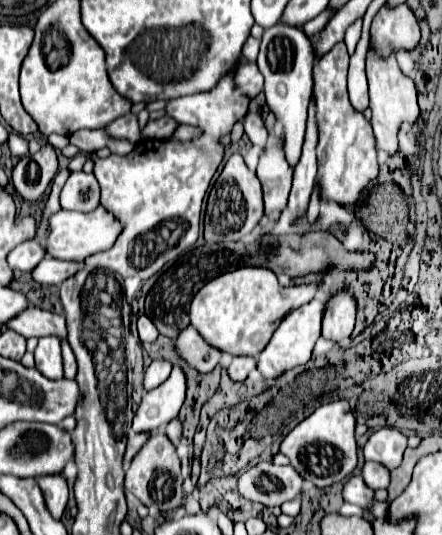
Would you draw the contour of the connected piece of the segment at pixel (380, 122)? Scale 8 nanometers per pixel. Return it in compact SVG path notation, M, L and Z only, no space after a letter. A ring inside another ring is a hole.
M368 48L368 54L366 54L366 76L368 76L368 84L370 84L370 110L372 110L370 122L374 128L378 150L382 150L388 156L396 154L398 152L398 138L396 136L398 136L400 124L402 122L412 124L420 116L414 82L402 74L394 54L386 56L374 48Z

